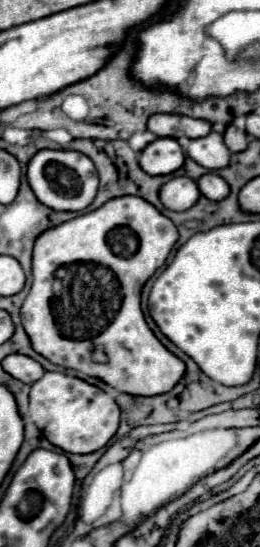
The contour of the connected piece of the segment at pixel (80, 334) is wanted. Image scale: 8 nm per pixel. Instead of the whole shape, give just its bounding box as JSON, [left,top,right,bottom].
[21,196,185,396]

